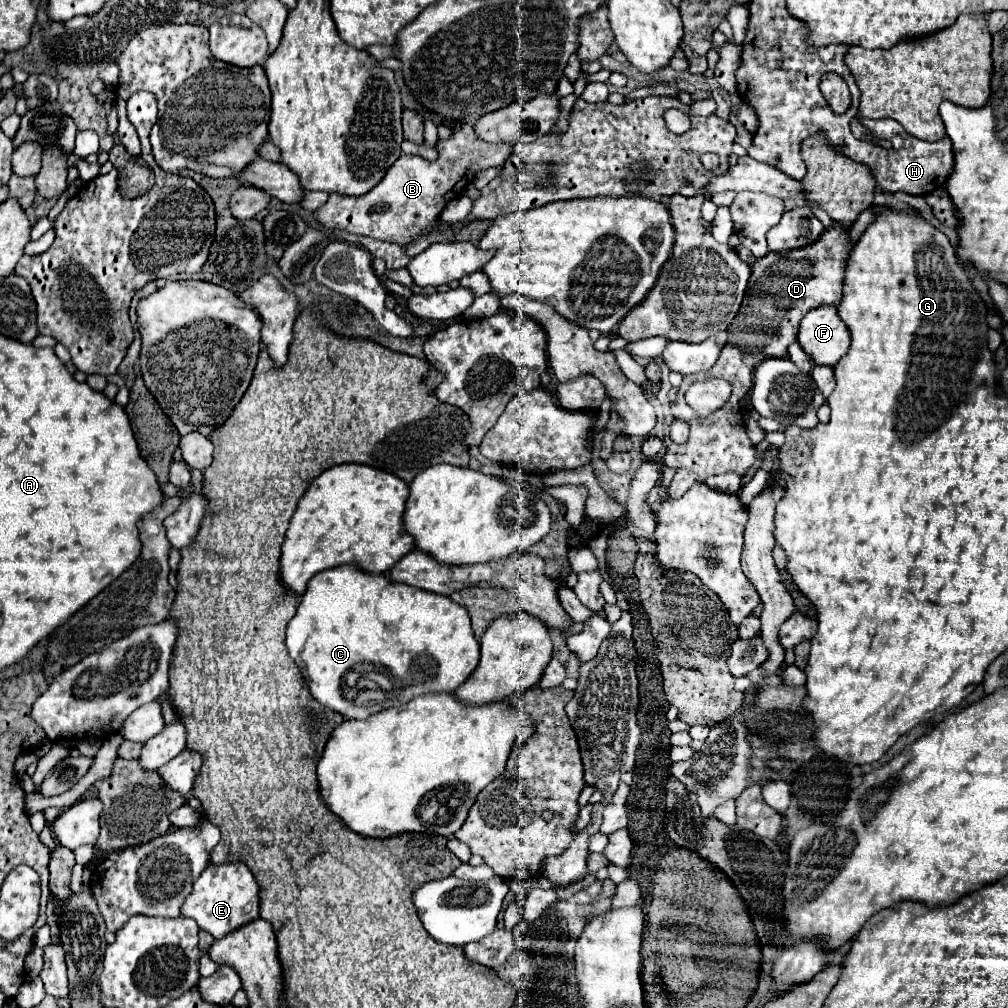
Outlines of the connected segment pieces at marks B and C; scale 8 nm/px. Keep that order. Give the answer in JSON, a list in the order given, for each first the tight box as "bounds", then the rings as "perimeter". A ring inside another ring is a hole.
[{"bounds":[314,124,514,246],"perimeter":[[[462,124],[448,140],[438,140],[436,150],[440,154],[436,162],[428,162],[422,156],[402,154],[388,170],[388,176],[384,176],[384,180],[372,188],[368,196],[330,196],[324,206],[314,210],[316,222],[326,228],[340,228],[350,234],[406,246],[432,228],[444,206],[458,198],[476,172],[490,166],[504,166],[514,148],[510,144],[484,144],[476,138],[470,124]]]},{"bounds":[286,568,480,720],"perimeter":[[[330,568],[324,570],[320,574],[316,574],[310,582],[308,588],[304,592],[304,596],[300,598],[300,604],[296,608],[294,618],[288,624],[286,630],[286,646],[288,652],[292,656],[292,660],[298,666],[304,666],[306,674],[308,674],[308,686],[312,696],[322,702],[328,708],[334,708],[336,712],[340,712],[344,718],[358,718],[364,720],[376,712],[382,712],[386,708],[396,708],[402,706],[404,702],[420,696],[420,694],[442,694],[442,692],[454,692],[478,666],[480,660],[480,644],[472,634],[472,626],[470,626],[470,618],[464,606],[456,604],[454,600],[450,600],[448,596],[442,594],[430,594],[430,592],[420,592],[418,588],[406,588],[406,586],[396,586],[390,580],[386,580],[386,576],[364,576],[364,572],[356,572],[356,568]]]}]

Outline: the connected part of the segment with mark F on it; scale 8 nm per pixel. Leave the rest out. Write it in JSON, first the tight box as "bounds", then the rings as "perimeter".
{"bounds":[798,306,850,366],"perimeter":[[[824,306],[808,312],[800,322],[798,344],[814,364],[836,366],[850,344],[848,328],[844,328],[836,306]]]}

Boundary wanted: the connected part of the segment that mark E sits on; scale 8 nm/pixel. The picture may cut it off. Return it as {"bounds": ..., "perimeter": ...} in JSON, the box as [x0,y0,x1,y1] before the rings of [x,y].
{"bounds":[180,862,258,940],"perimeter":[[[228,862],[222,866],[208,866],[200,880],[196,880],[188,900],[182,904],[180,916],[192,918],[202,930],[212,934],[216,940],[228,936],[230,932],[246,926],[258,918],[258,884],[242,862]]]}

